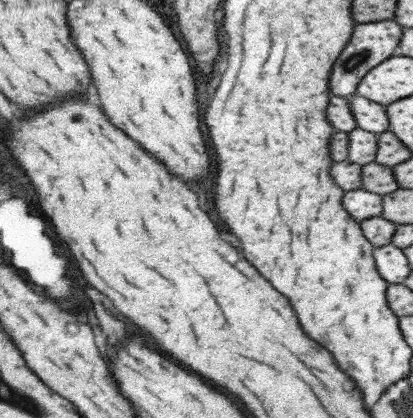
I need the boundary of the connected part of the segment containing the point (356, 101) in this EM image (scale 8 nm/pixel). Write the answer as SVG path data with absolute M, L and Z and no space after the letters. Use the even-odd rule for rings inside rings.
M350 94L345 97L350 105L350 113L354 117L355 127L379 134L388 130L388 117L386 117L386 106L368 101L364 97Z

